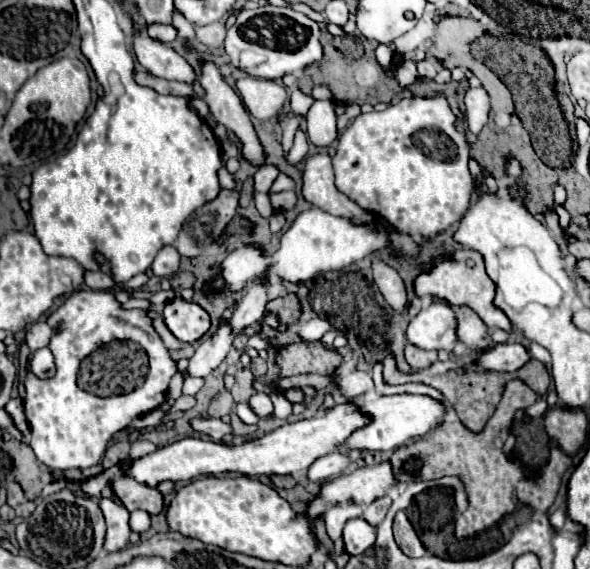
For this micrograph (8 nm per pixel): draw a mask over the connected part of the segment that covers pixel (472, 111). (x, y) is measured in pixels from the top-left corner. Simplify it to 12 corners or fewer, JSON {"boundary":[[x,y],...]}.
{"boundary":[[483,86],[465,94],[469,130],[479,134],[489,120],[489,94]]}

